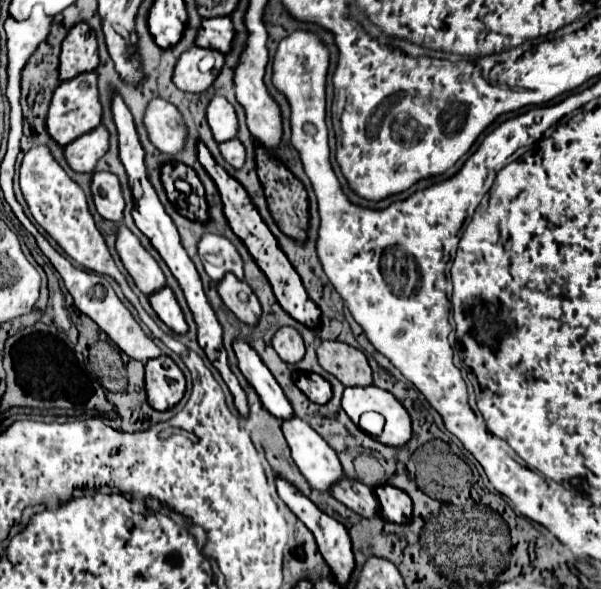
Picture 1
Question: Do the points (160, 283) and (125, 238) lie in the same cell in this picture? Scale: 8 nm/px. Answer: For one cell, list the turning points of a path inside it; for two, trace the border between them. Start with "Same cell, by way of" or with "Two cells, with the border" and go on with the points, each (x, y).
Same cell, by way of (159, 281)

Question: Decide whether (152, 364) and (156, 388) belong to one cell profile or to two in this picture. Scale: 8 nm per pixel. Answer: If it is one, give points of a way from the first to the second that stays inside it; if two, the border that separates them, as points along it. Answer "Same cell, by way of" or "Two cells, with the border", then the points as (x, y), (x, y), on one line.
Same cell, by way of (159, 384)

